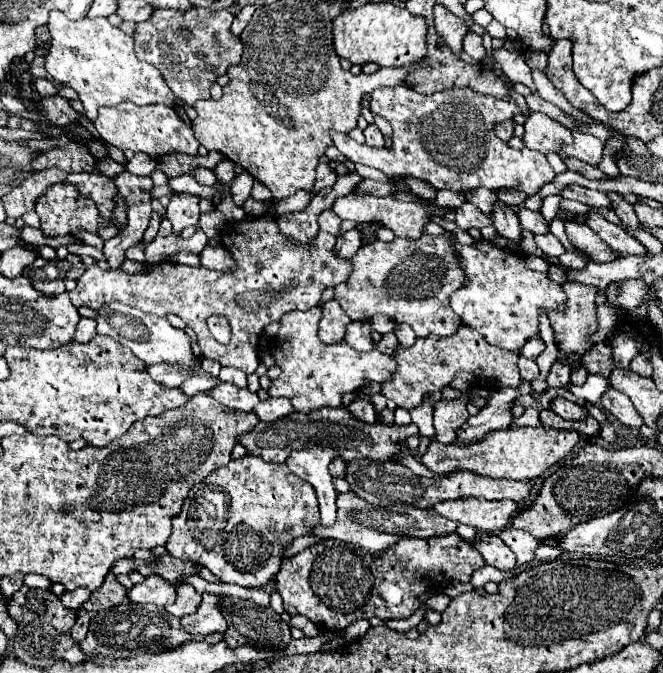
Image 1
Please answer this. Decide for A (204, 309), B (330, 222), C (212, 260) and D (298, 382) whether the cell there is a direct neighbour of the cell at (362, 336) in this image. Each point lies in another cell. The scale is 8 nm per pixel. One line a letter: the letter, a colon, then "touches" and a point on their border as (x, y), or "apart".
A: apart
B: apart
C: apart
D: touches (358, 350)

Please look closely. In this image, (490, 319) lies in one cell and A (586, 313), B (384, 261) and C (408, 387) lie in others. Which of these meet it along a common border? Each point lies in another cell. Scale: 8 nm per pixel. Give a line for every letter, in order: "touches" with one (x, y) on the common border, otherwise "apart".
A: touches (563, 303)
B: touches (460, 286)
C: touches (487, 340)

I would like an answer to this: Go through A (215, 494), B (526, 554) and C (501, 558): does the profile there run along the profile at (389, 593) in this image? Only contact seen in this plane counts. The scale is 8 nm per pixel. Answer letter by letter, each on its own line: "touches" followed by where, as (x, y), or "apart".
A: touches (280, 568)
B: apart
C: touches (479, 553)

